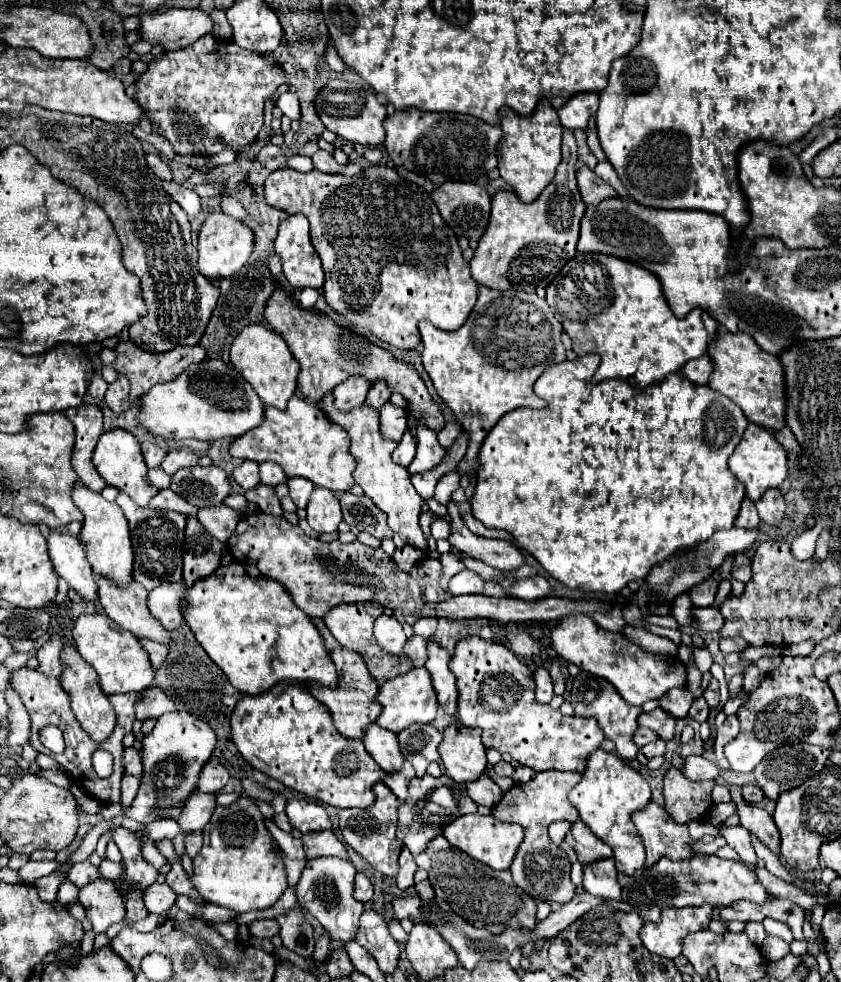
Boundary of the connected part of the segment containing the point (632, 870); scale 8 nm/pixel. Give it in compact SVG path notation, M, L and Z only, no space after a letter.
M598 749L590 755L582 781L570 791L568 797L592 833L612 847L616 869L626 875L636 875L644 867L646 853L642 837L632 823L632 813L644 809L650 803L652 791L648 781L638 771L628 767L618 755Z

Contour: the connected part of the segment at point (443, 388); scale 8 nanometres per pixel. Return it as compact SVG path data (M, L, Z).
M480 287L478 303L458 331L436 329L430 321L420 321L418 329L422 335L422 365L444 405L452 409L470 437L466 457L456 471L474 473L480 445L504 413L518 407L546 407L546 401L534 393L532 385L544 369L566 361L566 351L560 343L562 325L536 293Z

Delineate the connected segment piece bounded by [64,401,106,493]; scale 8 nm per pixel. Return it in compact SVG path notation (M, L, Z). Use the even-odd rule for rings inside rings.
M84 401L80 407L66 409L64 415L76 427L76 445L72 453L72 465L78 473L78 479L92 491L100 493L106 487L106 483L98 475L96 467L92 465L92 453L98 443L98 437L104 433L102 431L102 409L96 403Z

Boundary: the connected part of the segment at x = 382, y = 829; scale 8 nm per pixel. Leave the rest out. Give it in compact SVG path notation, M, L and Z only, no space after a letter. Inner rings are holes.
M376 783L372 787L376 801L370 805L370 809L342 809L338 813L340 817L340 831L344 835L344 841L376 871L380 871L386 877L396 877L398 873L398 855L402 851L402 841L396 839L396 809L400 805L398 797L384 785Z

